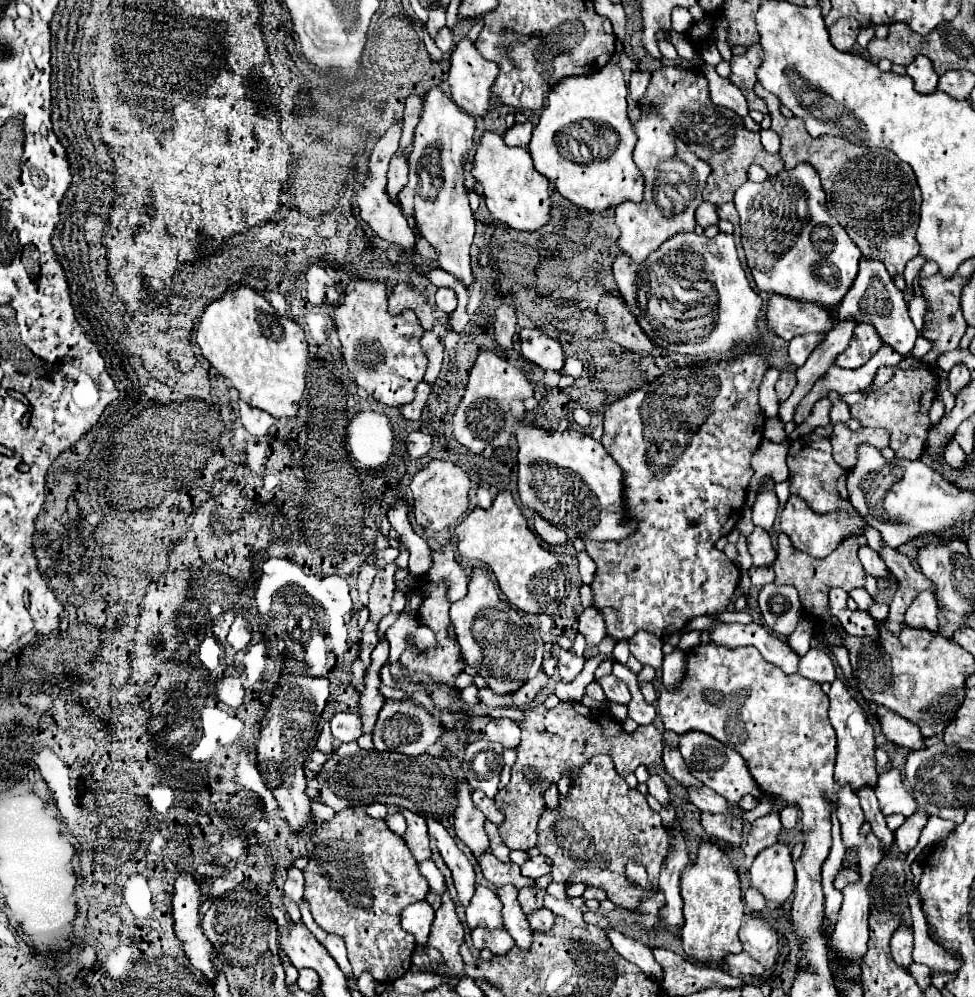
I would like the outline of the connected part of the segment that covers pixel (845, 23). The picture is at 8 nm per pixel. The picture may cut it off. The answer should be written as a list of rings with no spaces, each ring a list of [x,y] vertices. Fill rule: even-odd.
[[[839,18],[835,24],[829,26],[829,36],[837,50],[851,52],[853,44],[857,42],[857,34],[859,34],[859,24],[853,18]]]

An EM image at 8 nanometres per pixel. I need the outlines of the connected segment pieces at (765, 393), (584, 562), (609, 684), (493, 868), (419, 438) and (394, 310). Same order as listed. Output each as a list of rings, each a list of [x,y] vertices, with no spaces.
[[[769,368],[763,376],[761,388],[759,388],[759,406],[765,412],[767,418],[775,418],[777,416],[777,408],[779,408],[779,400],[775,394],[775,382],[779,380],[779,370],[777,368]]]
[[[579,552],[577,560],[579,560],[579,574],[581,574],[583,584],[591,586],[593,578],[595,578],[595,562],[589,558],[587,552]]]
[[[609,674],[609,676],[603,676],[603,678],[599,680],[599,684],[603,686],[607,700],[617,702],[617,704],[629,704],[629,700],[631,700],[629,688],[627,688],[625,682],[621,682],[619,678],[615,678],[613,674]]]
[[[491,852],[481,854],[481,856],[477,858],[477,862],[479,862],[479,866],[481,866],[483,876],[485,876],[495,888],[499,888],[499,886],[503,886],[503,884],[513,884],[513,886],[519,890],[519,888],[525,888],[525,884],[527,884],[527,886],[533,884],[533,880],[521,876],[517,864],[513,864],[513,862],[509,862],[509,864],[499,862]]]
[[[421,430],[409,432],[409,436],[405,438],[405,446],[411,458],[421,458],[431,450],[431,436],[423,436]]]
[[[413,280],[399,282],[389,292],[388,312],[390,315],[399,314],[407,308],[419,316],[421,326],[425,330],[431,330],[435,326],[435,320],[437,320],[435,310],[423,294],[423,286],[419,286],[419,282],[413,282]]]

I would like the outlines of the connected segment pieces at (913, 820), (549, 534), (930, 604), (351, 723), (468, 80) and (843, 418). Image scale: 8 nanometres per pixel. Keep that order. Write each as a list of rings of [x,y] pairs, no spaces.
[[[917,812],[915,816],[907,818],[901,828],[897,828],[893,832],[899,852],[907,854],[907,852],[911,852],[915,848],[915,844],[919,842],[919,834],[925,828],[925,824],[927,824],[927,816],[923,812]]]
[[[533,514],[533,530],[537,532],[537,536],[547,542],[547,544],[563,544],[567,540],[565,532],[561,532],[559,528],[555,528],[553,524],[549,524],[547,520],[543,520],[539,514]]]
[[[925,590],[919,596],[915,596],[911,606],[907,608],[905,624],[909,628],[923,628],[923,630],[937,632],[937,624],[939,624],[937,614],[939,614],[939,610],[937,610],[937,602],[933,598],[933,592]]]
[[[339,712],[331,718],[331,734],[339,742],[351,742],[361,736],[361,720],[357,714]]]
[[[463,38],[461,42],[457,42],[457,46],[451,52],[449,62],[451,62],[451,68],[449,68],[449,74],[447,74],[447,82],[451,86],[453,102],[461,110],[465,110],[467,114],[471,114],[475,118],[485,116],[487,108],[489,108],[489,100],[491,100],[491,86],[493,86],[493,82],[495,82],[495,78],[499,74],[497,64],[485,60],[469,38]]]
[[[831,392],[829,398],[833,400],[833,408],[829,412],[829,418],[831,418],[831,424],[837,424],[837,422],[847,422],[851,416],[849,416],[849,406],[839,402],[839,394],[837,392]]]

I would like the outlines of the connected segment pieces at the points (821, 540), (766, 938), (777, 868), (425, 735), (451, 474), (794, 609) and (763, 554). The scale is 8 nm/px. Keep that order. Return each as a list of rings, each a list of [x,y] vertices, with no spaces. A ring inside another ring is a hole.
[[[789,496],[783,512],[781,512],[781,532],[791,540],[791,544],[813,556],[813,558],[825,558],[829,556],[839,542],[843,542],[847,536],[855,536],[855,534],[863,534],[867,538],[867,544],[879,552],[879,542],[881,542],[881,536],[879,532],[875,532],[865,520],[861,514],[851,514],[851,512],[845,512],[845,510],[839,510],[835,512],[835,518],[823,518],[821,514],[815,514],[805,500],[801,500],[799,496]]]
[[[763,918],[745,920],[739,930],[739,940],[743,942],[745,952],[761,966],[771,968],[775,964],[779,946],[777,946],[777,932],[769,922],[765,922]]]
[[[783,842],[763,848],[749,868],[749,878],[769,904],[781,906],[795,888],[791,848]]]
[[[387,700],[379,712],[377,726],[373,728],[373,742],[375,750],[379,752],[393,750],[405,756],[419,756],[425,754],[425,750],[431,744],[435,744],[443,732],[443,726],[437,720],[433,720],[433,716],[413,700]]]
[[[433,460],[423,470],[419,470],[411,482],[413,492],[413,514],[419,526],[429,530],[443,530],[457,524],[469,508],[467,494],[467,472],[453,462]]]
[[[767,584],[761,588],[757,602],[763,622],[771,632],[777,636],[793,634],[799,618],[803,616],[803,608],[793,586]]]
[[[755,528],[749,538],[747,538],[747,546],[749,546],[749,554],[753,558],[755,566],[769,566],[775,562],[777,554],[775,548],[771,544],[771,538],[767,534],[767,530],[763,528]]]

